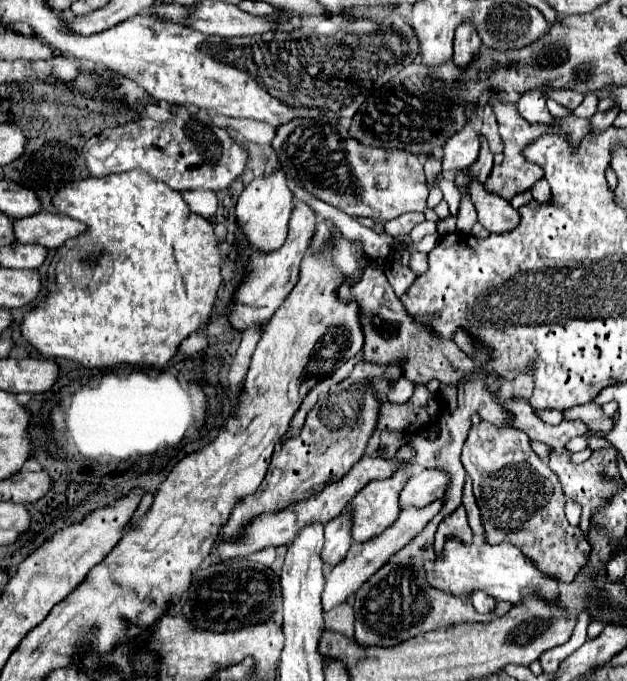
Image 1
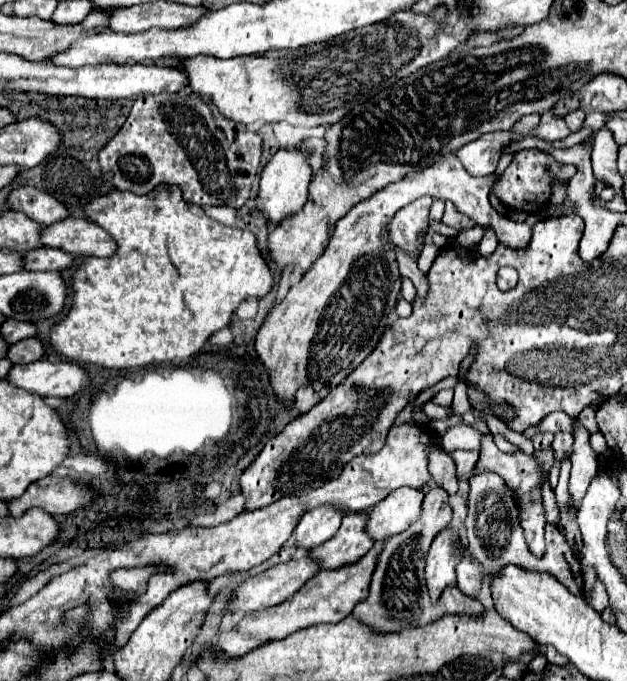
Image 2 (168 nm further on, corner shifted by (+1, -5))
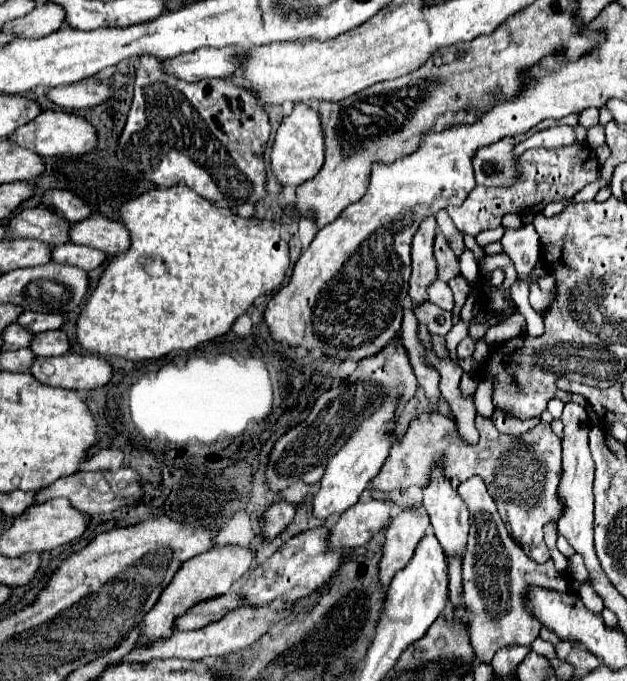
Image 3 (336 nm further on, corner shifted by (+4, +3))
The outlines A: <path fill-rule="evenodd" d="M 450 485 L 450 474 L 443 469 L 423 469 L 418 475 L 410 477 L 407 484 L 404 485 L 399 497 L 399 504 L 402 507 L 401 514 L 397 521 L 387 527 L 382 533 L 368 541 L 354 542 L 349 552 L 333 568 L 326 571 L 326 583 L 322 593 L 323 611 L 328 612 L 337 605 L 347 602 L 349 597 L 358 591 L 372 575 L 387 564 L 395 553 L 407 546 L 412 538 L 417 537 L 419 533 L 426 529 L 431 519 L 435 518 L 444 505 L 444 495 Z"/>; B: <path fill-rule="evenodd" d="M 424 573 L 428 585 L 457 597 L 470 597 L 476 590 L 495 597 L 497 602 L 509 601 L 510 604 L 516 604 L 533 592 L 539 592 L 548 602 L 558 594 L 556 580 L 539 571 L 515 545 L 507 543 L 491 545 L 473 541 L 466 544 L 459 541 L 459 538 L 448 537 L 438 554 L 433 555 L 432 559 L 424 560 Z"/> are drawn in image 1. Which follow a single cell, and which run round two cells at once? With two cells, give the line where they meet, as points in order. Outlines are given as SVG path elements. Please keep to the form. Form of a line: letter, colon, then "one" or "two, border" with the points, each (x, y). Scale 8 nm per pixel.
A: two, border (443, 498), (436, 498), (423, 506), (410, 505), (402, 508)
B: one

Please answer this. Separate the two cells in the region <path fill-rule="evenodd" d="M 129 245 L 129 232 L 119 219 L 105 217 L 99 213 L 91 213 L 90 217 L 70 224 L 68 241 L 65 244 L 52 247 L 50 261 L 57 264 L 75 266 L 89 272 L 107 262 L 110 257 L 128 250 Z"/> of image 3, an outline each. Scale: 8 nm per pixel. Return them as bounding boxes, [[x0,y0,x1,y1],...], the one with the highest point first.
[[68,213,130,258],[50,242,108,271]]

